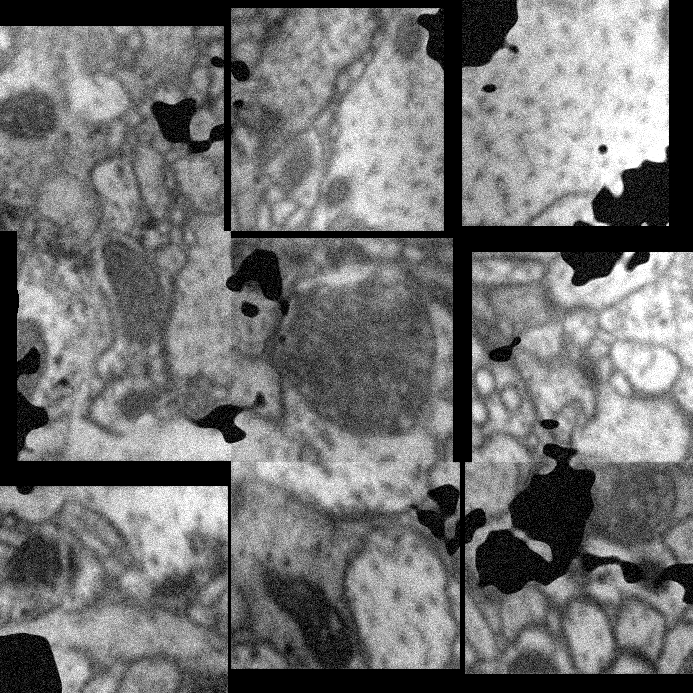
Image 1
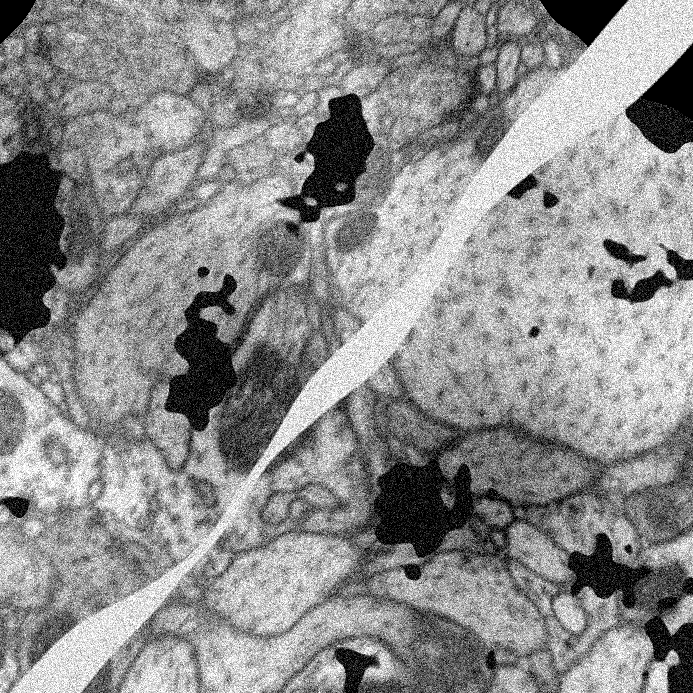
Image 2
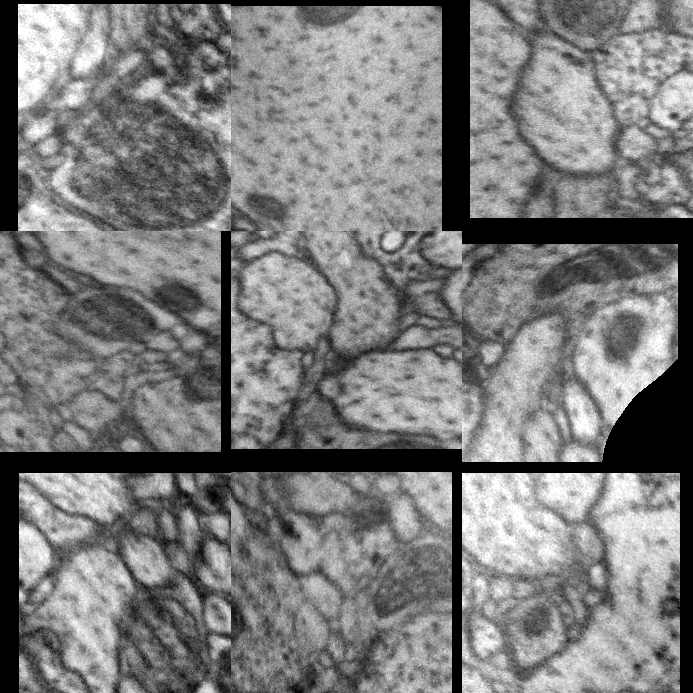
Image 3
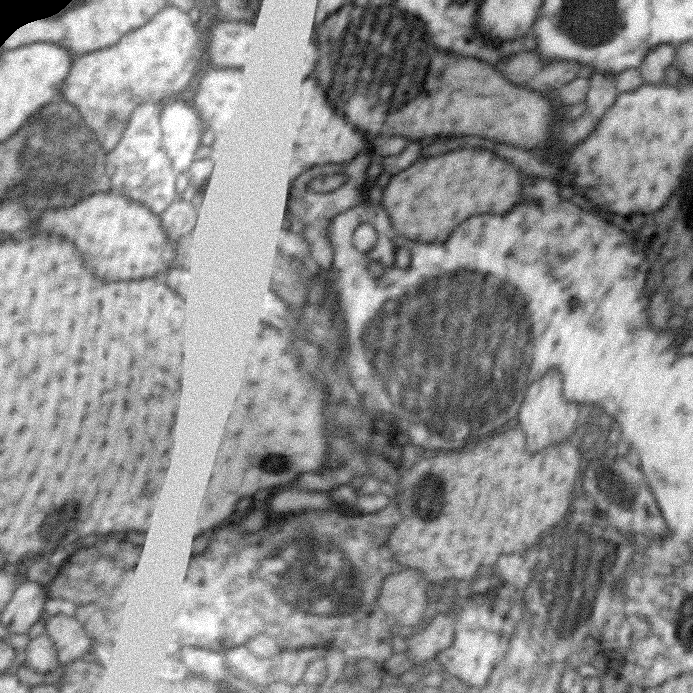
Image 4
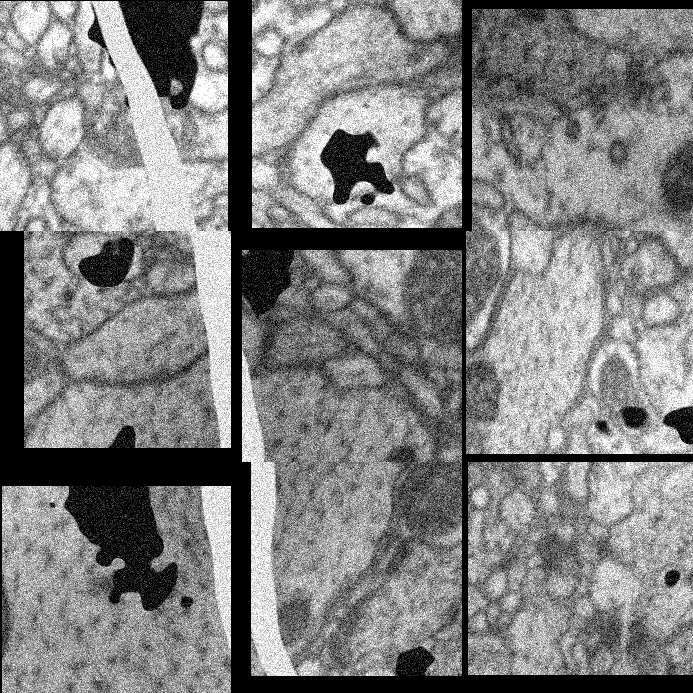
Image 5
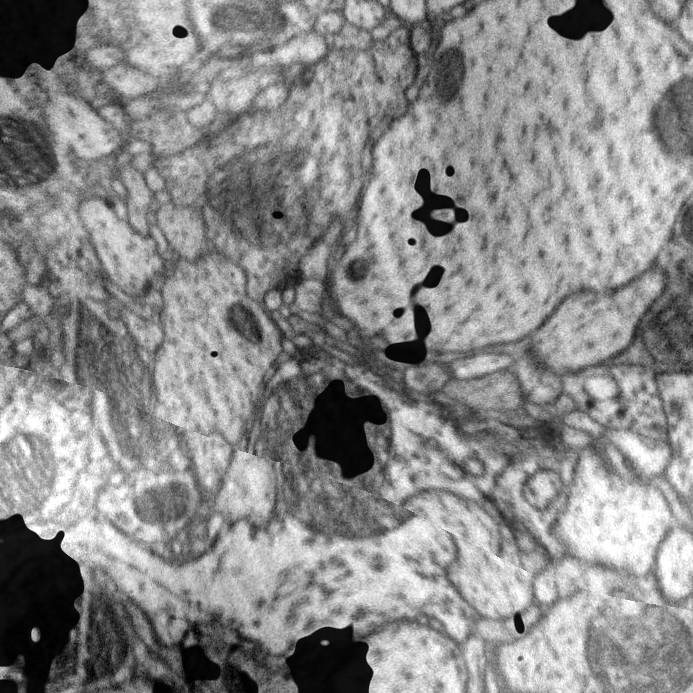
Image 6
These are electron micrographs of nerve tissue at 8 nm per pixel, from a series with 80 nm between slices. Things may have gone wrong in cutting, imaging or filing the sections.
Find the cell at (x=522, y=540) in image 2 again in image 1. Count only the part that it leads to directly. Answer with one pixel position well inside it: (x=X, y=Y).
(x=651, y=369)

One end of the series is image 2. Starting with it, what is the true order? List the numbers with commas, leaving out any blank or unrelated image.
2, 5, 3, 1, 4, 6

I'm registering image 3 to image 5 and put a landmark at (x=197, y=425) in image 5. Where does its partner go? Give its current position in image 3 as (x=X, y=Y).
(x=433, y=180)

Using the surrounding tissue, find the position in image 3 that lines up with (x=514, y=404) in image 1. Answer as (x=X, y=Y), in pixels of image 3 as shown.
(x=204, y=54)

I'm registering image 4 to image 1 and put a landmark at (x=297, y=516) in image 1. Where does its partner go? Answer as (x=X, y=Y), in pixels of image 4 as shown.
(x=657, y=262)

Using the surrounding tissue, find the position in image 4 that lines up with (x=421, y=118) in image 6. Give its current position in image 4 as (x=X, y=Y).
(x=101, y=514)

